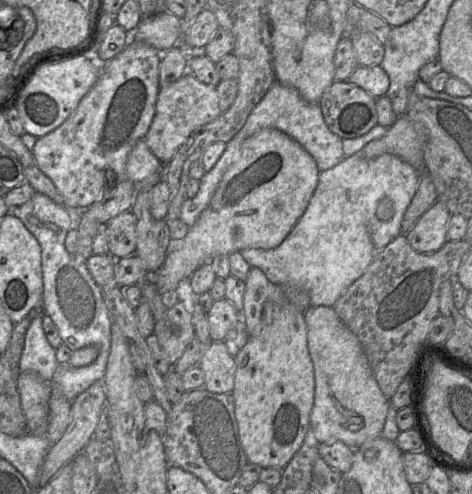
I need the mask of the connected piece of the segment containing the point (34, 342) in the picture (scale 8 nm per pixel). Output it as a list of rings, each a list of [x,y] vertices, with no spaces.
[[[42,311],[34,312],[25,335],[24,348],[19,362],[22,372],[34,372],[44,381],[52,381],[60,365],[56,349],[47,340],[42,324]]]

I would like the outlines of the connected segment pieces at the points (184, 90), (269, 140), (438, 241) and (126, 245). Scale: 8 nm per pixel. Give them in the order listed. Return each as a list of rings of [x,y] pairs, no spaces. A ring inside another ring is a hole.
[[[186,72],[175,82],[160,87],[155,103],[155,114],[144,141],[152,154],[167,164],[188,137],[221,114],[216,86],[207,85]]]
[[[265,128],[248,137],[242,144],[239,158],[224,173],[210,204],[200,214],[186,236],[172,242],[164,263],[156,272],[156,286],[163,297],[186,290],[191,275],[214,256],[229,256],[243,249],[272,249],[279,246],[305,212],[317,187],[320,170],[314,158],[294,139],[274,129]]]
[[[436,201],[406,233],[411,247],[424,254],[439,250],[448,241],[447,229],[451,215],[441,201]]]
[[[124,211],[107,223],[109,254],[115,259],[132,256],[136,252],[136,225],[133,213]]]

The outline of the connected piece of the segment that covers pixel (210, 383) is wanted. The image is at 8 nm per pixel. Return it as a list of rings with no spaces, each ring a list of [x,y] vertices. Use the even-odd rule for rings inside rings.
[[[211,341],[198,366],[204,374],[204,388],[212,393],[232,393],[235,361],[224,341]]]

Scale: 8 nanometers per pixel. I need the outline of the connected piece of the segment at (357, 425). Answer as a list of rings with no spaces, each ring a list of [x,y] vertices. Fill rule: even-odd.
[[[310,306],[304,312],[307,346],[314,368],[314,403],[310,413],[308,436],[316,443],[342,441],[357,449],[365,442],[382,436],[390,399],[380,390],[367,356],[357,336],[339,319],[332,307]]]

